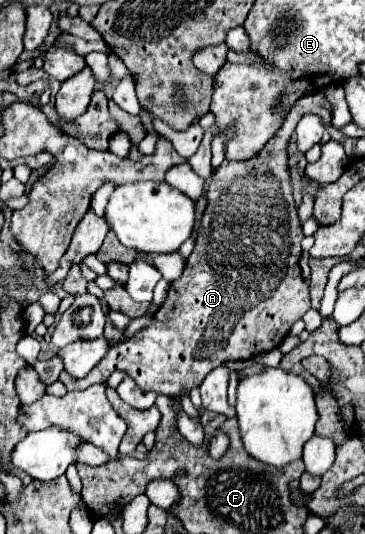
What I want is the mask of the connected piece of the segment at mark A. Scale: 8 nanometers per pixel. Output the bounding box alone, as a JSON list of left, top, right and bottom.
[59,92,331,398]

